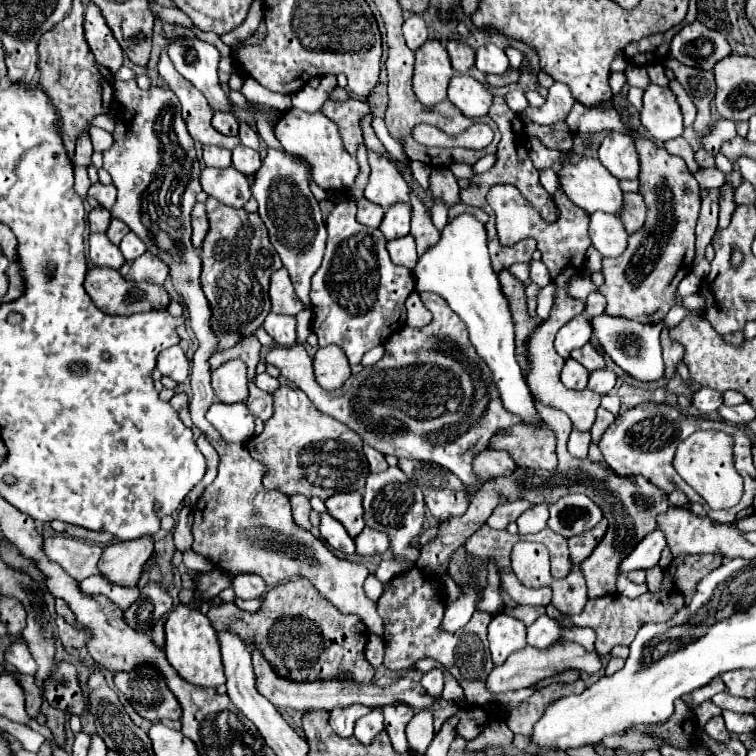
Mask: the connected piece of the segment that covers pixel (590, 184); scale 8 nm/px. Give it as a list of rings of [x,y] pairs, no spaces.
[[[584,156],[578,160],[578,164],[560,166],[558,174],[570,200],[588,214],[598,210],[620,214],[624,194],[618,180],[602,166],[600,160]]]

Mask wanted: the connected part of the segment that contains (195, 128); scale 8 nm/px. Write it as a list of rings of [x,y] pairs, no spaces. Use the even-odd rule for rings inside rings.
[[[160,52],[158,72],[164,78],[164,82],[174,90],[174,94],[180,98],[182,118],[194,140],[198,140],[202,144],[222,146],[228,150],[232,150],[234,146],[240,144],[238,136],[224,136],[224,134],[216,132],[216,128],[212,126],[213,110],[204,100],[204,94],[198,92],[188,80],[184,80],[176,72],[176,68],[174,68],[172,60],[166,56],[166,52]]]

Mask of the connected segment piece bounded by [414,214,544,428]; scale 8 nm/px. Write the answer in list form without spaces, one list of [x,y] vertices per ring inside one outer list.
[[[460,214],[456,220],[448,222],[446,228],[442,230],[442,236],[438,240],[436,246],[432,246],[416,264],[414,268],[414,276],[416,276],[416,290],[428,290],[428,292],[436,292],[442,298],[446,298],[446,302],[450,304],[450,308],[460,314],[460,318],[466,322],[468,333],[472,346],[476,348],[478,356],[484,358],[486,366],[492,372],[492,382],[500,392],[500,400],[504,404],[504,408],[510,414],[516,414],[526,426],[530,428],[542,428],[544,422],[534,406],[532,394],[528,390],[528,384],[522,376],[520,364],[516,360],[514,354],[514,324],[512,324],[512,316],[510,316],[510,308],[508,302],[504,298],[504,294],[500,292],[500,284],[498,284],[498,276],[492,272],[490,266],[490,256],[488,256],[488,248],[486,248],[486,230],[484,224],[480,224],[474,216],[470,214]]]

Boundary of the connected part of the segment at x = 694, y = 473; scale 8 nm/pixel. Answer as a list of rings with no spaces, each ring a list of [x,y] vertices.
[[[714,430],[696,432],[678,444],[672,464],[684,482],[690,484],[710,508],[732,508],[740,500],[742,482],[732,464],[732,436]]]

